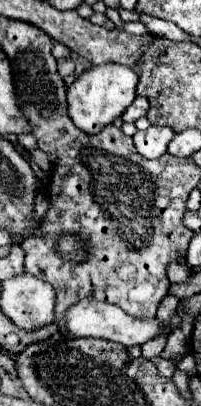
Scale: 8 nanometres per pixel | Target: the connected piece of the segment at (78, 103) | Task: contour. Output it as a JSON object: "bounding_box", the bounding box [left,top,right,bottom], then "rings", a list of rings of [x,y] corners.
{"bounding_box":[66,64,138,134],"rings":[[[122,64],[90,66],[80,76],[76,76],[76,80],[66,90],[68,114],[72,122],[86,134],[100,132],[114,118],[122,116],[122,112],[132,104],[132,100],[136,98],[136,84],[138,84],[138,76],[128,66]]]}

